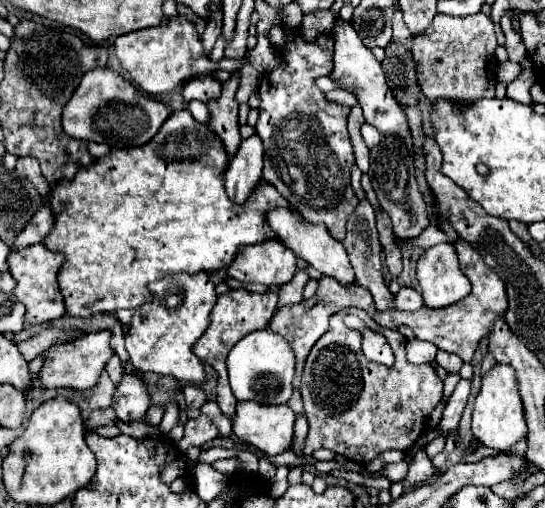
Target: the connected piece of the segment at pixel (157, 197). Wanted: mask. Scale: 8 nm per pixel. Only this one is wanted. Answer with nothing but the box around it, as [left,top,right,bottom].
[44,110,288,318]

